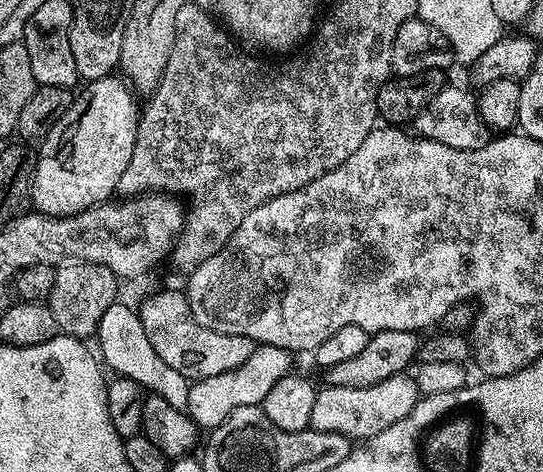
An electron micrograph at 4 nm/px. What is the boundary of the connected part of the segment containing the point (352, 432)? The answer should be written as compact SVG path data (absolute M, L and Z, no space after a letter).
M408 372L389 376L378 384L370 384L370 388L334 388L324 384L317 389L314 396L310 427L318 432L338 432L353 440L367 440L378 436L378 432L386 432L386 428L398 424L398 420L403 420L405 416L410 416L410 408L414 408L414 404L418 404L421 397L415 377Z

